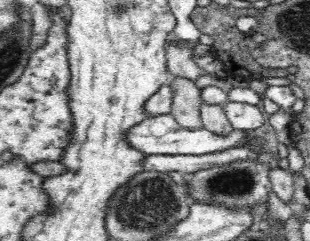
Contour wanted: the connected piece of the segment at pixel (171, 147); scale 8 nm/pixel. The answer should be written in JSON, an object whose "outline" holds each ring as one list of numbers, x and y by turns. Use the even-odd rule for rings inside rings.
{"outline":[[171,113,150,116,147,120,135,124,131,130,127,130,126,142,136,150,143,152,146,156,151,154,169,155,203,155,222,152,234,147,241,147,246,144,247,134,250,131,233,129,227,136,220,136,207,130,204,126,198,129,189,129,181,126]]}

